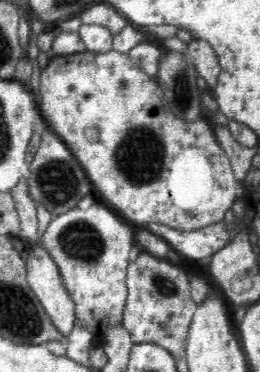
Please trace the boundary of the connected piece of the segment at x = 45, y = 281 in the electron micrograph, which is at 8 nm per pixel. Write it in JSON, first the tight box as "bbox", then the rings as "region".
{"bbox":[26,244,75,337],"region":[[[36,244],[26,262],[27,283],[39,298],[52,324],[67,337],[75,327],[75,306],[64,288],[57,264]]]}

